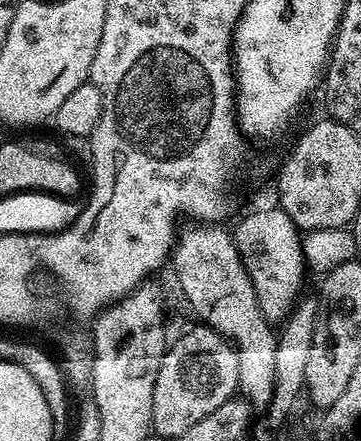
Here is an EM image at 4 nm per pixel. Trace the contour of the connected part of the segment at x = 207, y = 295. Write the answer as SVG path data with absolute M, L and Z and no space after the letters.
M194 223L191 229L177 234L172 250L174 277L186 296L192 312L203 325L209 325L217 333L233 341L240 359L238 387L241 396L251 406L269 406L274 394L276 371L276 343L278 342L271 322L260 311L258 296L252 287L252 279L242 262L231 230L218 229L214 223Z

